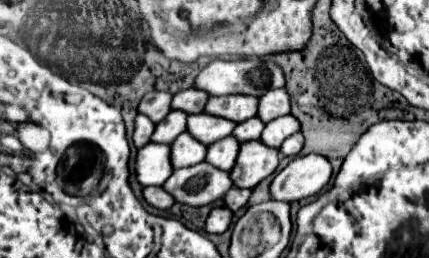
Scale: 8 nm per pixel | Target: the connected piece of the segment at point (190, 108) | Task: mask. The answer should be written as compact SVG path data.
M194 87L192 89L186 89L186 91L180 91L174 95L172 99L172 109L176 111L184 111L188 115L196 115L196 113L202 113L204 111L204 103L208 101L208 95L204 95L204 91L196 91Z

